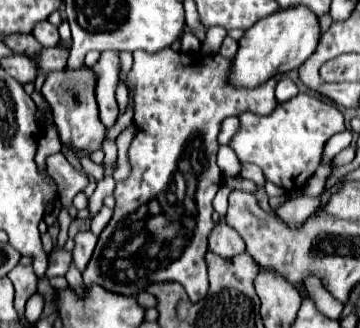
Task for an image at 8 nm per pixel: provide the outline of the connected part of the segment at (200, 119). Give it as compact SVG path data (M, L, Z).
M167 48L167 50L159 50L155 54L147 54L143 50L135 50L133 52L133 68L131 72L127 74L127 86L133 86L135 88L135 126L137 126L137 134L135 138L131 140L131 146L129 146L129 164L131 164L131 174L117 182L115 186L115 198L117 198L117 206L115 206L115 214L111 218L111 222L105 226L105 230L101 232L99 236L99 242L97 242L97 248L93 252L93 258L87 266L87 270L83 272L83 280L87 282L87 286L103 286L105 290L111 290L115 294L123 294L123 296L137 296L139 292L147 290L147 286L151 286L151 282L179 282L191 302L199 302L205 294L207 294L207 266L205 266L205 252L207 252L207 236L209 232L213 230L215 222L213 222L213 206L211 206L211 200L213 196L217 194L219 186L221 186L221 170L215 162L215 154L217 154L217 134L219 134L219 128L221 128L221 122L223 118L227 116L237 116L241 114L243 110L251 110L255 114L269 114L273 112L273 108L277 106L277 100L275 100L275 84L277 80L271 78L267 82L263 82L263 86L257 86L257 88L237 88L235 84L229 82L229 68L231 68L231 60L229 58L223 58L221 54L187 54L187 52L177 52L173 48Z

